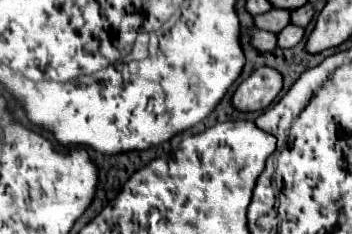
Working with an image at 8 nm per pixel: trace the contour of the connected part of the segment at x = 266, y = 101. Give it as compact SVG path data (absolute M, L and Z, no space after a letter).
M260 67L238 85L232 103L240 111L266 109L282 91L282 81L284 79L280 71L272 67Z

